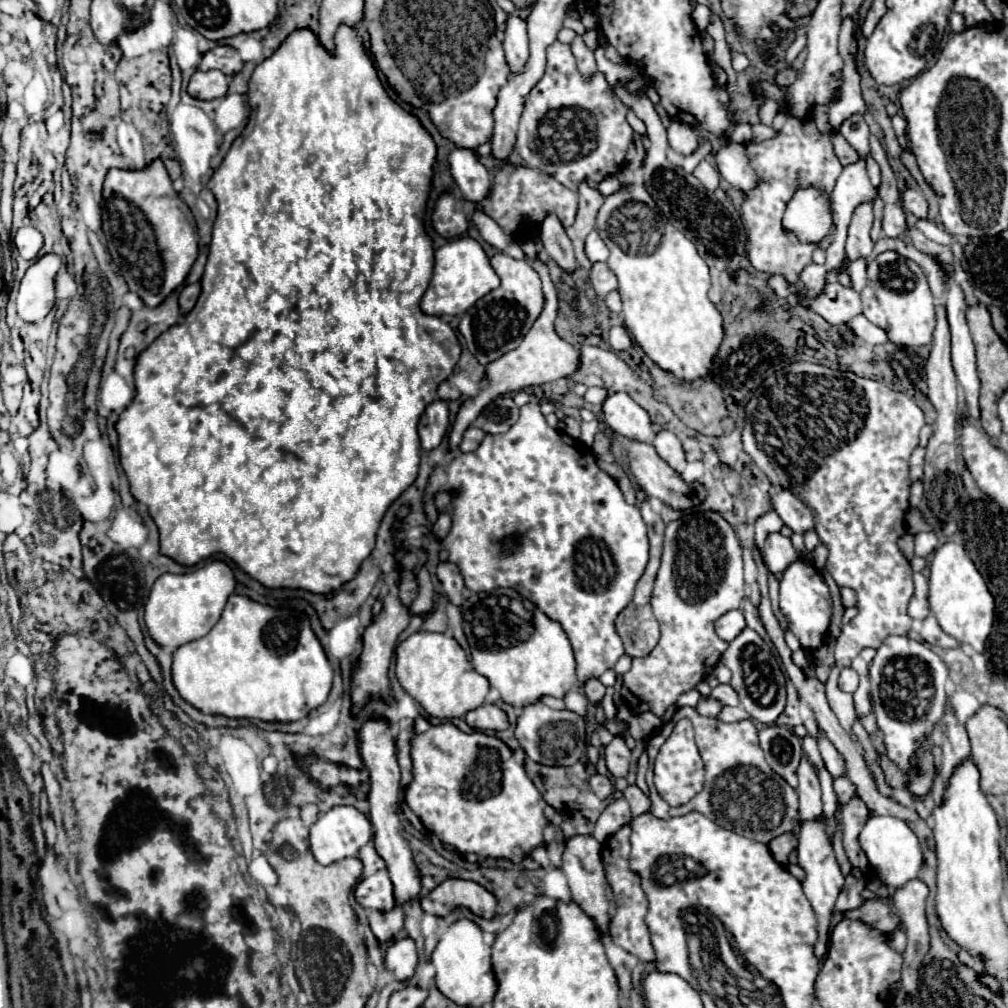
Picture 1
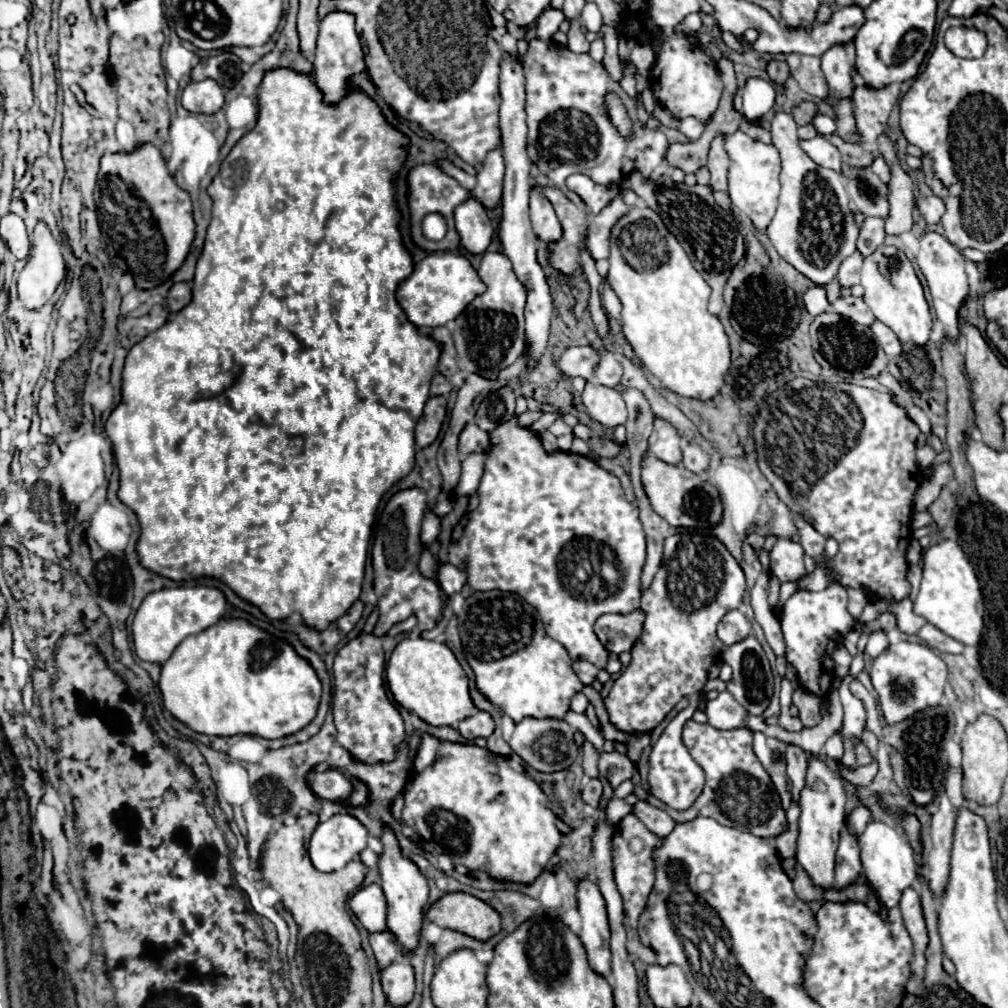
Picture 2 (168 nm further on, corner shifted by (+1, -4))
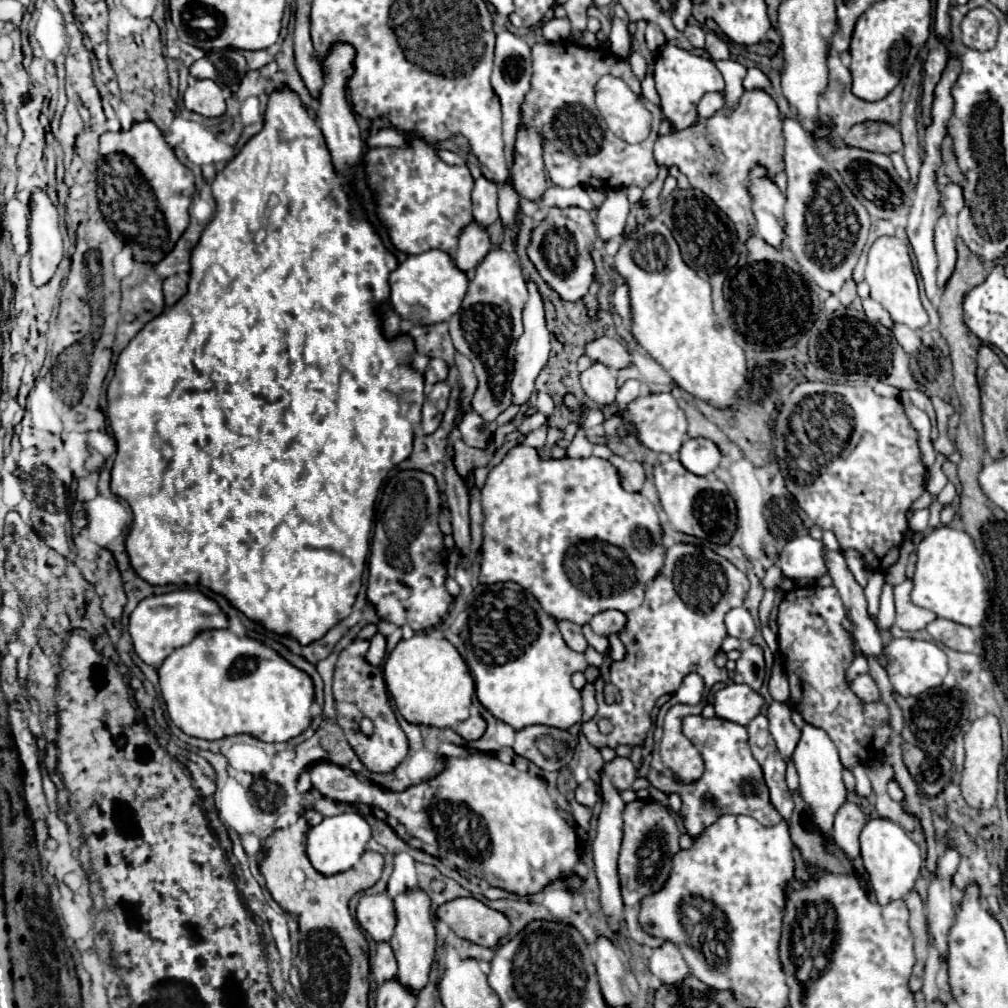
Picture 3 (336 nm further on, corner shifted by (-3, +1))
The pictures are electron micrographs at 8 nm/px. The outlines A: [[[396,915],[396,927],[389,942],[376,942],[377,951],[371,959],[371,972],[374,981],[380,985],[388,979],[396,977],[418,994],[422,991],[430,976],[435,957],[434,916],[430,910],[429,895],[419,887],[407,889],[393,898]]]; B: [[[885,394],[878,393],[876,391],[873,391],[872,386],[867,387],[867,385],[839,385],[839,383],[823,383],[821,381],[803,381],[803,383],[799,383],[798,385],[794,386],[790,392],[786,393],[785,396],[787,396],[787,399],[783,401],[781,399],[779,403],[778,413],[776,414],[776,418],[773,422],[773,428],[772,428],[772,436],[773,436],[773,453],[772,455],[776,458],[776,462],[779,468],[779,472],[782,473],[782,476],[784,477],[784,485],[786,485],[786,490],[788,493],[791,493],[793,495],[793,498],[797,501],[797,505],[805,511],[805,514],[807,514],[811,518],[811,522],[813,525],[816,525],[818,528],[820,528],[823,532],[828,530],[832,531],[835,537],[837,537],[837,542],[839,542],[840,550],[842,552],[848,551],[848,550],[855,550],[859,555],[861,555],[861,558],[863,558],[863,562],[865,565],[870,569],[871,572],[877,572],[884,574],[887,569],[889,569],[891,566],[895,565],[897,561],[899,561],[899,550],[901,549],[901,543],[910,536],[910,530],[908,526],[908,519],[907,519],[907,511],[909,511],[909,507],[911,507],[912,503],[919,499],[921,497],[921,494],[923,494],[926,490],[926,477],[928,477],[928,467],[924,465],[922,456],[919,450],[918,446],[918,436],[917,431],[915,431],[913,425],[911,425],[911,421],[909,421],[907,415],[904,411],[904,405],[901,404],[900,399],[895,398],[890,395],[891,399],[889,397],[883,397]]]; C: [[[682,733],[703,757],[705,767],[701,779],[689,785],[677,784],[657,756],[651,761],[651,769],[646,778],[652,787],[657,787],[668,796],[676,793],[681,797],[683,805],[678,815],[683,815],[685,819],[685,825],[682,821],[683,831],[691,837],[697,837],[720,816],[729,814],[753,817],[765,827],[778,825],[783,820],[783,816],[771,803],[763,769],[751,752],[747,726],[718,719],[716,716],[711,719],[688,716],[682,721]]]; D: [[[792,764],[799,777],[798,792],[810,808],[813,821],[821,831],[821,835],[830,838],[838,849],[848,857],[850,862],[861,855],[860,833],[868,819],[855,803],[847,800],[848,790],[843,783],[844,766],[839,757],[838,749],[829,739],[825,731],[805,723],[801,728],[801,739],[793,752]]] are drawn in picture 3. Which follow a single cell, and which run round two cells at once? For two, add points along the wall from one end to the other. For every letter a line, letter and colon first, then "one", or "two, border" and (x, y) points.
A: two, border (387, 942), (390, 944), (396, 960), (397, 975)
B: one
C: one
D: two, border (847, 800), (833, 817), (831, 838)

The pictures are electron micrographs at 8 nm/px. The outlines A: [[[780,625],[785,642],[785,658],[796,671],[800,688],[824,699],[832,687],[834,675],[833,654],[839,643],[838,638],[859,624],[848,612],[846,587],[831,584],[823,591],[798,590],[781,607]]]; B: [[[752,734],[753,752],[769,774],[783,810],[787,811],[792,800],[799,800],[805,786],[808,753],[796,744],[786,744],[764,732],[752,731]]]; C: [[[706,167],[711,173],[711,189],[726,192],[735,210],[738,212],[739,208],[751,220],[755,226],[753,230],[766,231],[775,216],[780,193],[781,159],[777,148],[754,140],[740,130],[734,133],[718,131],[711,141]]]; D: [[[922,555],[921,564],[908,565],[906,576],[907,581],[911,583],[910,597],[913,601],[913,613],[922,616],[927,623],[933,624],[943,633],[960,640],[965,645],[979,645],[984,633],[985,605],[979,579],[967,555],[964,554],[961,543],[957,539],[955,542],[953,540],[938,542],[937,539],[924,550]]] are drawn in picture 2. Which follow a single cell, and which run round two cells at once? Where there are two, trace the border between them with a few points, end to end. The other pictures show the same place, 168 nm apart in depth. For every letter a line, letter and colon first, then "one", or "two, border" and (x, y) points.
A: one
B: two, border (786, 744), (784, 753), (785, 775), (789, 783), (789, 794), (792, 799)
C: two, border (726, 133), (723, 141), (724, 150), (729, 161), (726, 191)
D: two, border (921, 564), (919, 586), (913, 599)

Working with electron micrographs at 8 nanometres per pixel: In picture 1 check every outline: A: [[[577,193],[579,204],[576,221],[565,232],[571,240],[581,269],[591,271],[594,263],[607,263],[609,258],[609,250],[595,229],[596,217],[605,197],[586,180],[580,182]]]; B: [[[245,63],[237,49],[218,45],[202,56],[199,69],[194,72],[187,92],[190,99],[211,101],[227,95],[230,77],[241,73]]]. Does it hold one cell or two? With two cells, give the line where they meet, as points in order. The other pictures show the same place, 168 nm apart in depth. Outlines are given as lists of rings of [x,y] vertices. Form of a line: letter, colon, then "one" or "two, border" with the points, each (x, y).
A: two, border (595, 229), (585, 238), (583, 245), (586, 257), (593, 264)
B: two, border (199, 69), (215, 68), (229, 77)

